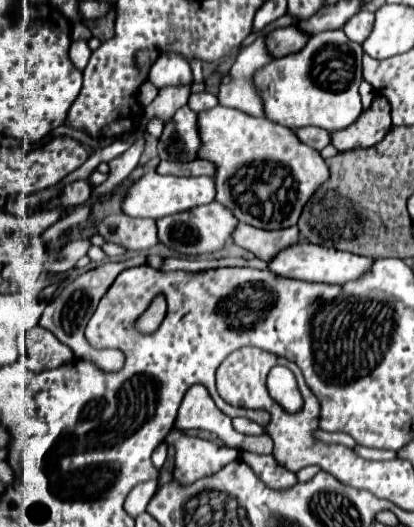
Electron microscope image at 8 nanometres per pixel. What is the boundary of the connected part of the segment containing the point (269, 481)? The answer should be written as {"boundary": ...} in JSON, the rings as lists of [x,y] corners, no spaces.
{"boundary":[[[242,451],[240,457],[254,469],[254,473],[258,473],[258,477],[268,487],[282,491],[282,489],[290,489],[292,485],[296,485],[296,475],[284,469],[280,463],[276,463],[272,455],[256,455],[256,453]]]}

